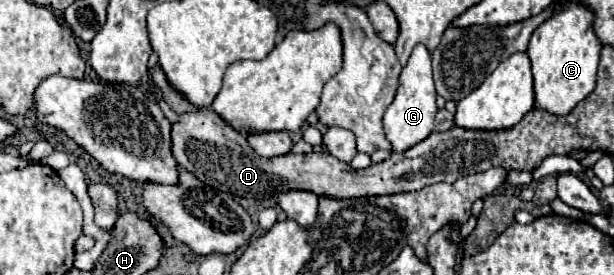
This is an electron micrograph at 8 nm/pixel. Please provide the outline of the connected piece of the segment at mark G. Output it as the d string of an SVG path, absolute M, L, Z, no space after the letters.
M418 45L412 51L406 67L402 69L398 93L396 93L392 105L384 113L384 133L392 145L392 153L402 153L402 151L414 147L416 143L424 141L434 131L436 111L438 111L438 107L436 107L436 89L434 89L434 81L432 81L432 59L430 59L430 53L426 51L426 47Z

